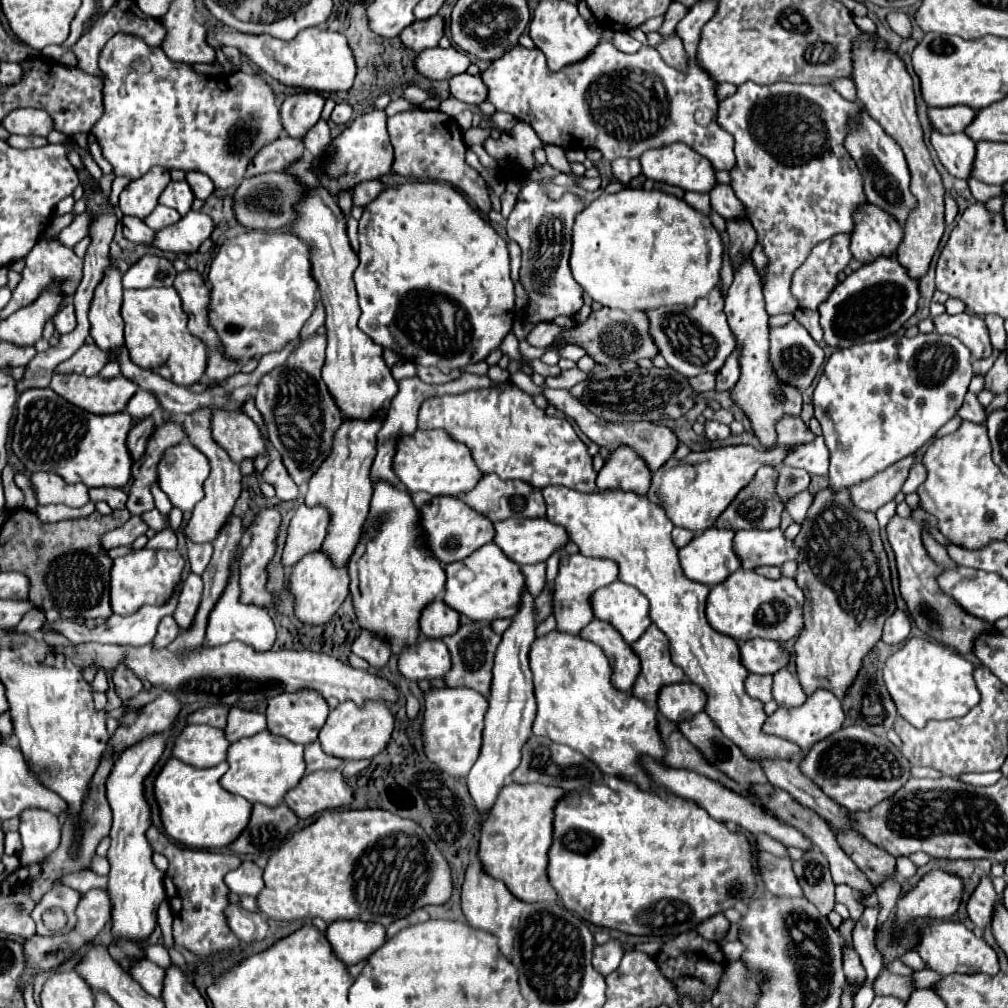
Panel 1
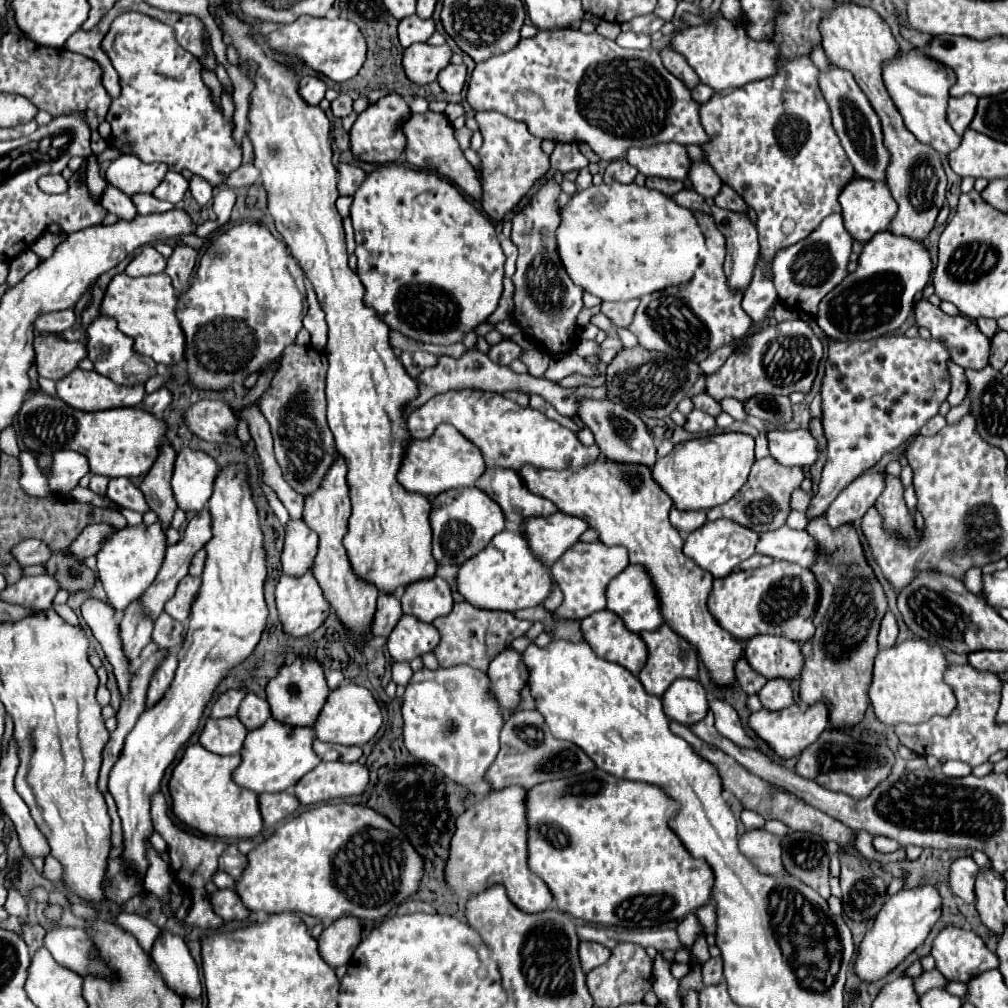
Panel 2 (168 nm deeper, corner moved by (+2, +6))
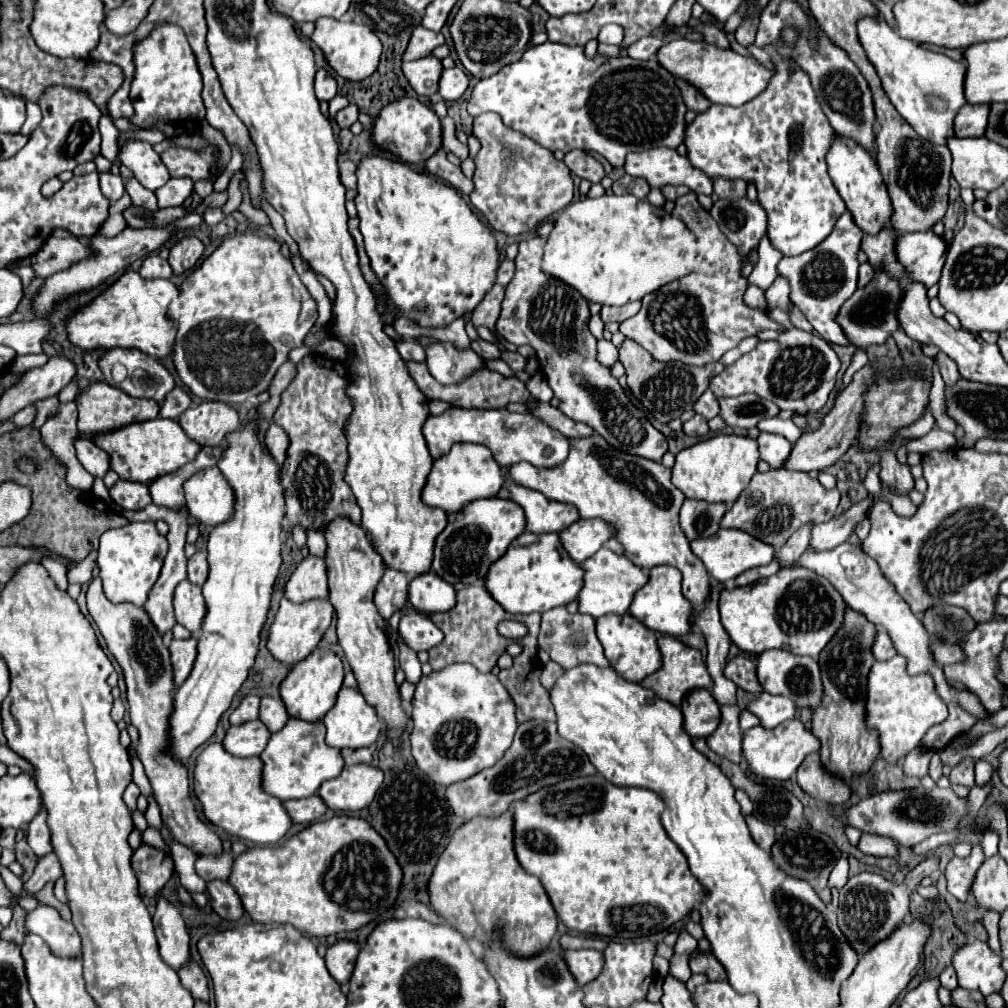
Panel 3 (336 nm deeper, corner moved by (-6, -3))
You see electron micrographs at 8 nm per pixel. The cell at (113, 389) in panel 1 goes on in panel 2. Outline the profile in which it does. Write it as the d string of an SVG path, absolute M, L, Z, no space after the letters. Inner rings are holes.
M74 369L56 381L56 395L80 411L106 411L114 407L136 407L144 399L144 385L116 385L96 371Z

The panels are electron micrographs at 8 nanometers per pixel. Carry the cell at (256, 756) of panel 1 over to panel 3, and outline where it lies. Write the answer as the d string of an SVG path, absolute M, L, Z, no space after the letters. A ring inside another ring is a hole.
M290 718L280 732L272 734L266 750L260 754L264 762L264 790L280 800L308 798L316 794L322 782L338 776L344 768L344 758L340 750L330 748L324 742L324 734L322 722L304 722L298 718Z

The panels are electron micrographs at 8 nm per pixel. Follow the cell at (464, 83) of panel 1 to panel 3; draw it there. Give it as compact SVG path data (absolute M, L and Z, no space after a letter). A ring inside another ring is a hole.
M458 66L454 68L446 68L442 70L442 76L440 76L440 96L444 100L458 100L468 88L468 76L464 74L464 70L460 70Z

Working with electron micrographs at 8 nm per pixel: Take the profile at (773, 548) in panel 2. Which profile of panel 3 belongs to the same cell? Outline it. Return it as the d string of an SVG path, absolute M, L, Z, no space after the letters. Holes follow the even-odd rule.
M844 542L840 546L836 546L834 550L826 550L826 552L812 552L806 550L800 558L800 566L814 570L816 574L824 576L826 580L830 580L832 586L836 586L836 590L840 590L840 594L844 596L844 600L848 602L848 606L860 614L864 614L872 624L882 626L888 636L894 642L894 648L900 656L906 658L906 670L908 674L916 676L916 674L930 674L934 678L934 686L936 686L936 694L946 702L958 702L964 710L968 710L968 714L974 714L978 720L986 720L990 716L990 712L982 710L982 704L978 702L976 694L964 690L954 690L948 682L948 678L944 676L942 668L934 662L934 656L930 652L930 634L924 632L924 626L920 622L920 618L916 614L912 614L910 606L904 602L904 598L900 598L900 594L894 590L892 582L888 582L888 578L884 578L880 566L876 566L876 562L860 548L854 546L850 542Z

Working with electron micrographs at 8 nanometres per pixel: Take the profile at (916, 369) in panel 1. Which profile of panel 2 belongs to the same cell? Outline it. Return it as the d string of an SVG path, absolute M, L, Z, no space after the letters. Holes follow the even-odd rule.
M884 335L870 341L830 341L826 373L822 379L822 427L828 441L826 447L826 465L822 469L818 493L812 497L812 503L806 511L808 519L826 513L828 505L836 499L844 487L848 487L856 477L874 467L886 453L894 451L938 415L940 405L950 393L948 377L948 347L940 339L910 339L904 335Z

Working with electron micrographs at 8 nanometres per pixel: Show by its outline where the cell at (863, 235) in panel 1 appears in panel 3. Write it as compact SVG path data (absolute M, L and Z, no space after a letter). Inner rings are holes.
M836 136L826 154L826 162L828 162L828 174L838 194L842 196L846 208L852 212L854 222L860 226L860 230L866 234L880 232L892 216L892 202L872 154L852 138Z

